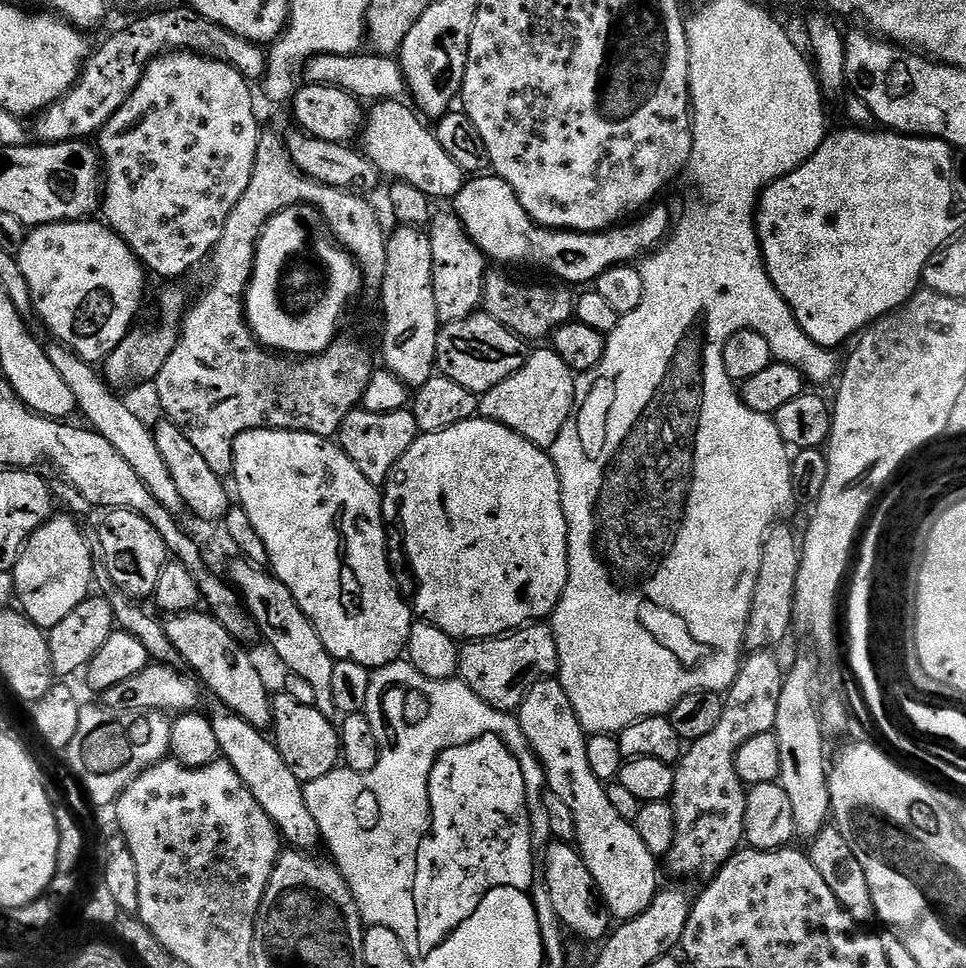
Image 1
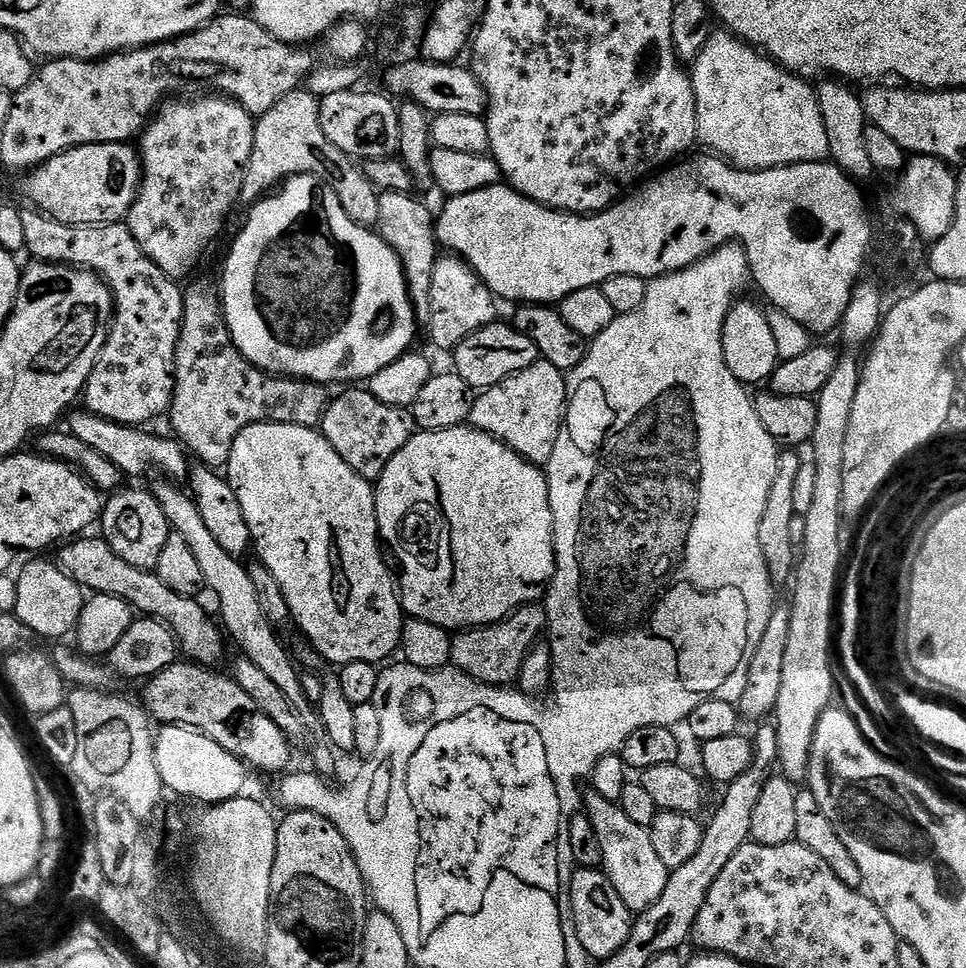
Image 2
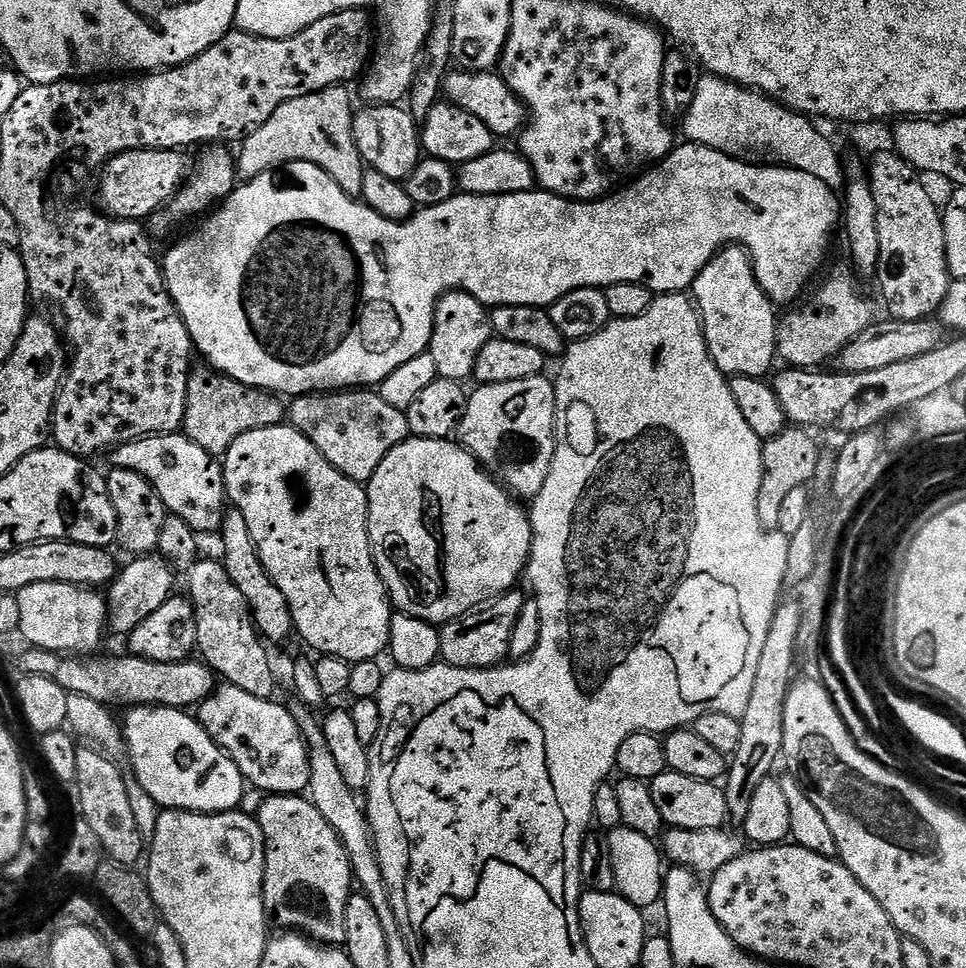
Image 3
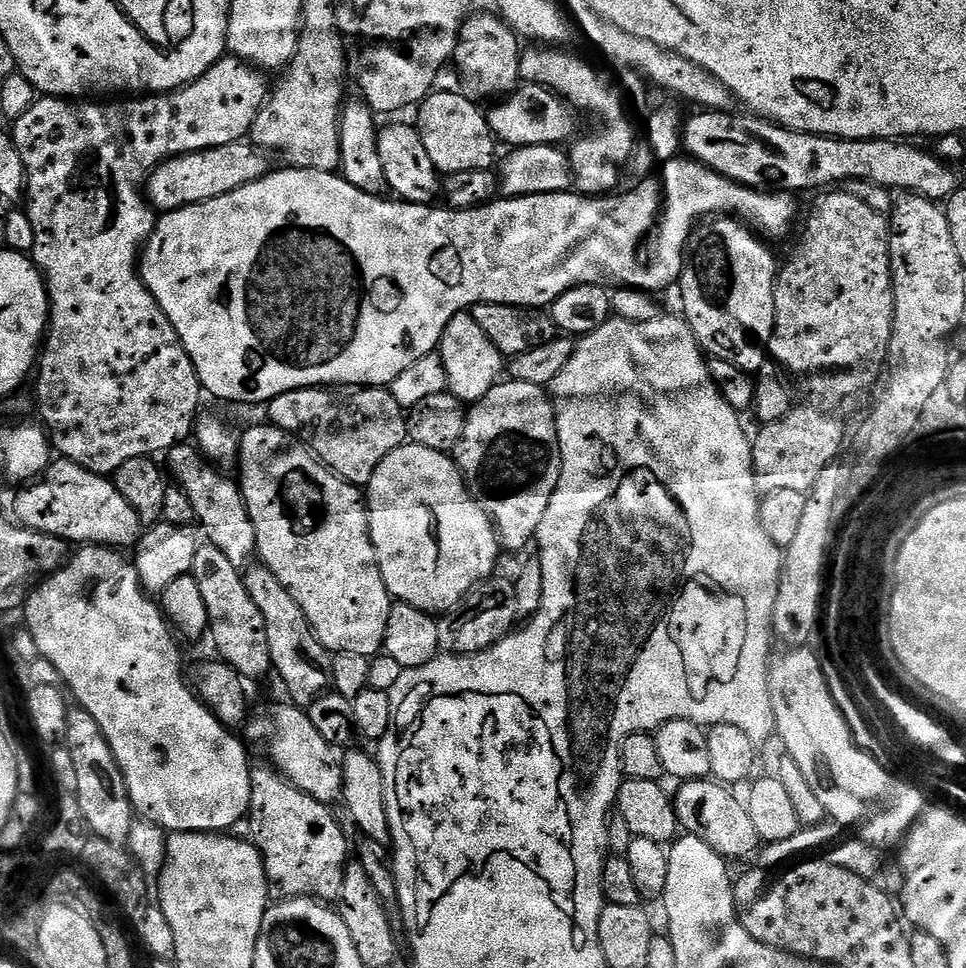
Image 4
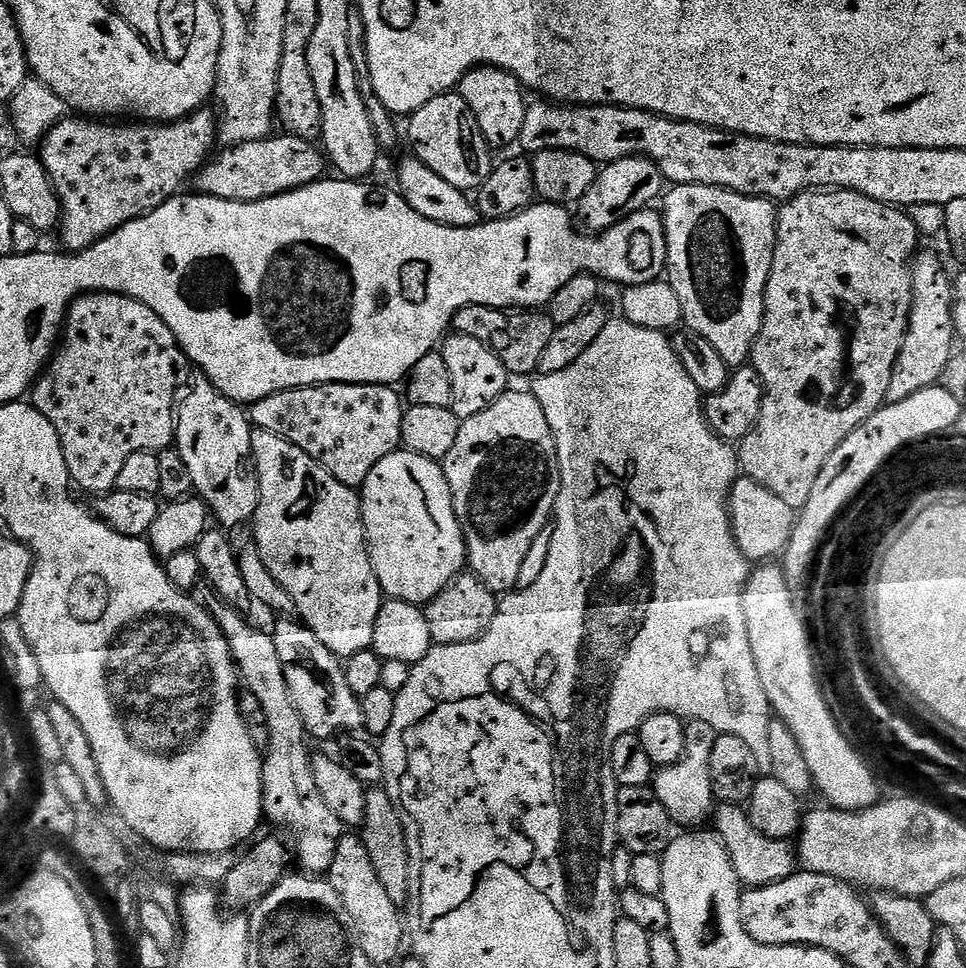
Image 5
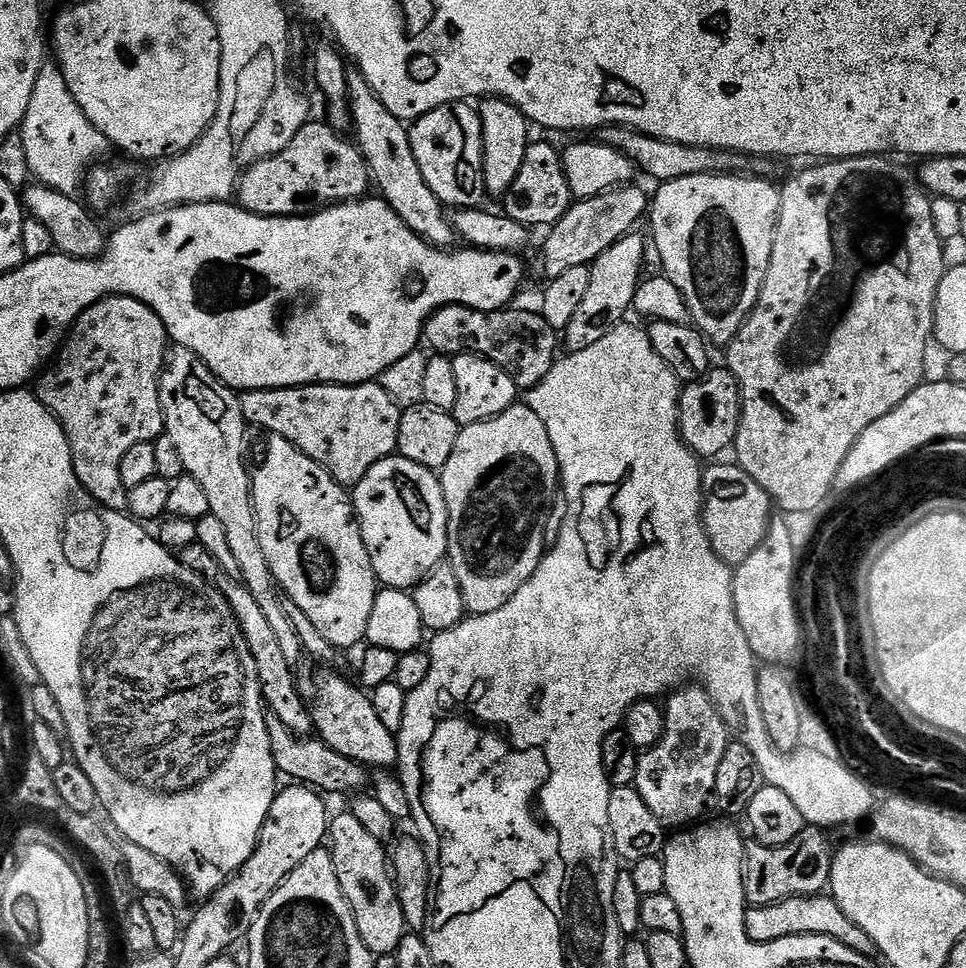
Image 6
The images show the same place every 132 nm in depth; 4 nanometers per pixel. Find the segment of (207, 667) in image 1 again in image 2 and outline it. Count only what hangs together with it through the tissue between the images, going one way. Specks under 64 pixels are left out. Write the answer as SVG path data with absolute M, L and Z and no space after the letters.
M76 538L65 543L59 549L58 563L62 571L70 579L79 584L89 593L110 594L114 598L122 598L141 617L160 620L176 636L176 642L181 653L184 652L193 664L205 666L220 666L224 660L224 644L226 636L221 625L199 603L199 599L182 594L174 594L162 578L156 576L155 571L138 566L130 566L123 558L118 558L114 550L103 538L97 540L84 540L88 538Z

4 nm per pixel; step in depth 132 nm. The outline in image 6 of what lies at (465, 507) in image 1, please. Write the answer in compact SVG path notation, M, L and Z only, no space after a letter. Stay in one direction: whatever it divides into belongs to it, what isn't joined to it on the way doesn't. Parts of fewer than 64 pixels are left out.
M399 454L387 456L382 462L370 466L370 474L354 485L350 499L360 521L362 542L366 542L370 554L370 566L374 566L374 574L383 587L415 589L447 557L448 511L439 475L433 469L418 466L418 462L410 462Z

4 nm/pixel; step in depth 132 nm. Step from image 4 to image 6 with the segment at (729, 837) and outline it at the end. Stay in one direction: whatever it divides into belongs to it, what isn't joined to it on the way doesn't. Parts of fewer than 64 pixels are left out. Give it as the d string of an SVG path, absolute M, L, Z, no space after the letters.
M805 826L798 838L786 846L767 848L755 842L744 850L744 894L749 905L766 906L795 896L819 896L828 888L832 869L833 845L828 845L825 829Z

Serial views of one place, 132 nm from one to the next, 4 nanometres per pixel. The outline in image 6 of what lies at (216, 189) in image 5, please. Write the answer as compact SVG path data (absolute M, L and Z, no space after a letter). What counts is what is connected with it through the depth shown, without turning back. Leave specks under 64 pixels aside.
M309 122L294 134L290 146L278 154L268 156L251 164L241 176L238 185L238 204L247 212L259 216L310 216L313 212L320 211L333 204L346 204L349 200L358 200L370 188L370 173L366 162L362 158L360 149L351 139L343 140L341 133L333 128L331 123L315 124Z

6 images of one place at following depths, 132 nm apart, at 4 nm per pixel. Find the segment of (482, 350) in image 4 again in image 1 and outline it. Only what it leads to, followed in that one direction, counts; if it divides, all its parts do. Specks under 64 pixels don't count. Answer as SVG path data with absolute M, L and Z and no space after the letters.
M455 214L435 217L428 233L431 238L430 262L434 274L434 306L438 306L438 318L441 325L462 322L462 318L474 315L481 307L484 274L489 271L489 261Z

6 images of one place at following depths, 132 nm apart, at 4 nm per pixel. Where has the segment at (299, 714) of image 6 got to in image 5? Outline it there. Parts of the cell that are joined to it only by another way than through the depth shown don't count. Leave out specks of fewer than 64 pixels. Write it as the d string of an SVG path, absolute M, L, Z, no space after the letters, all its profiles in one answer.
M209 595L206 607L218 623L230 646L230 654L236 663L238 680L258 702L262 702L262 714L266 714L270 726L270 746L263 753L262 786L264 787L263 815L272 824L281 824L292 831L296 839L294 856L300 859L305 873L324 874L334 862L338 842L346 834L346 826L326 806L318 785L314 783L313 753L308 752L310 737L304 731L304 723L290 698L290 686L286 686L286 670L282 670L282 658L278 658L278 646L274 646L267 631L255 628L244 617L245 613L235 604L228 604L220 596Z

